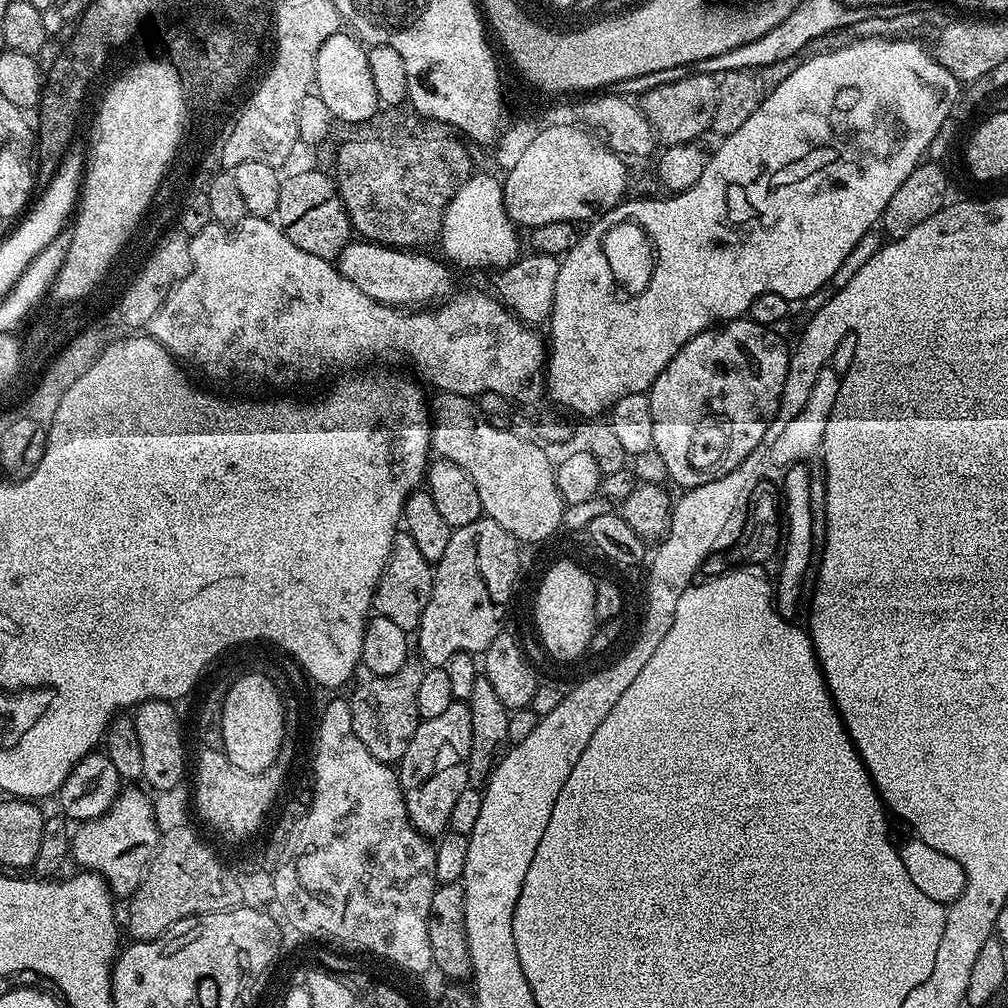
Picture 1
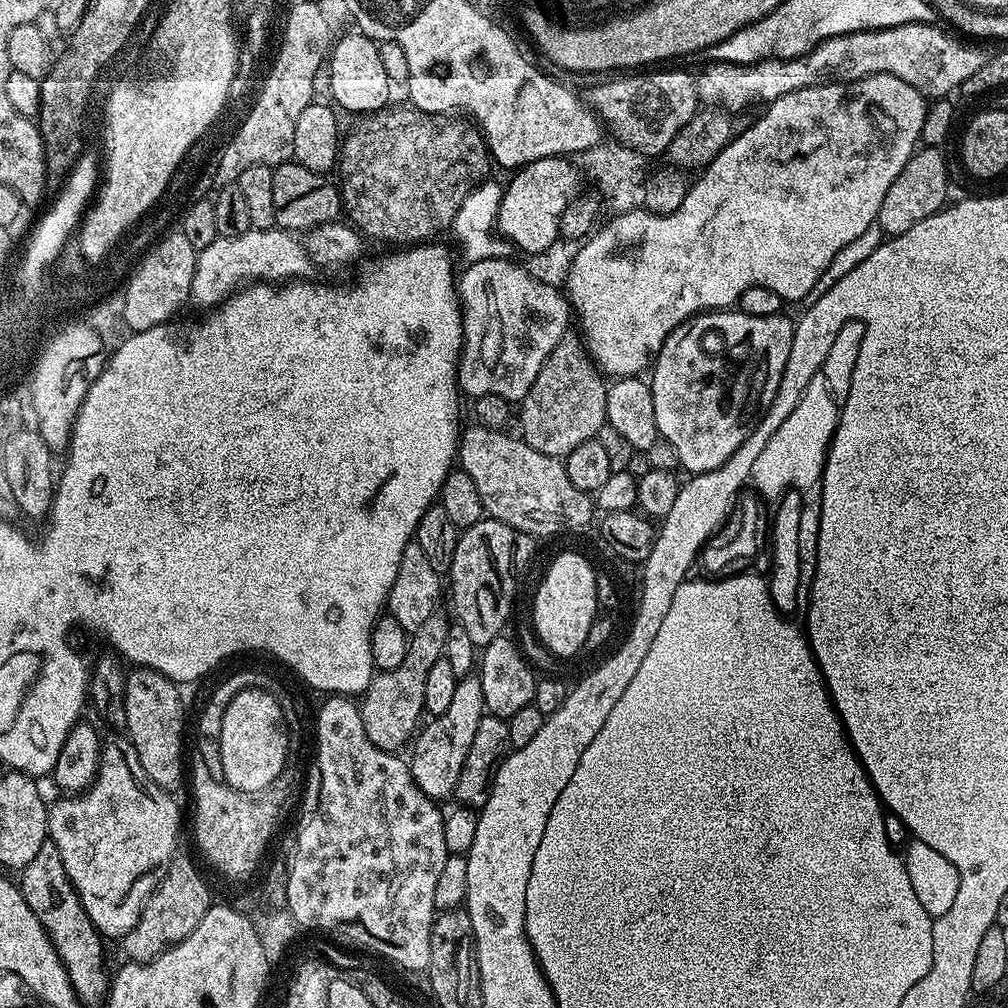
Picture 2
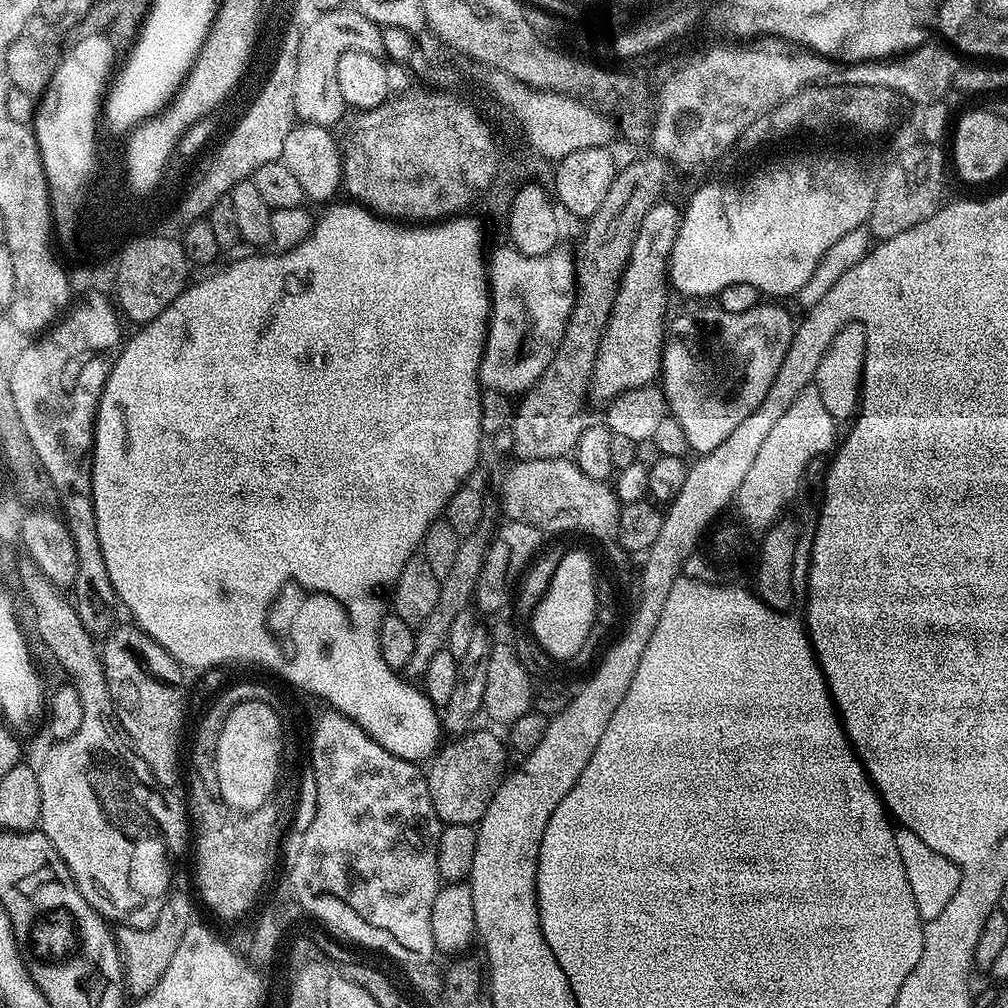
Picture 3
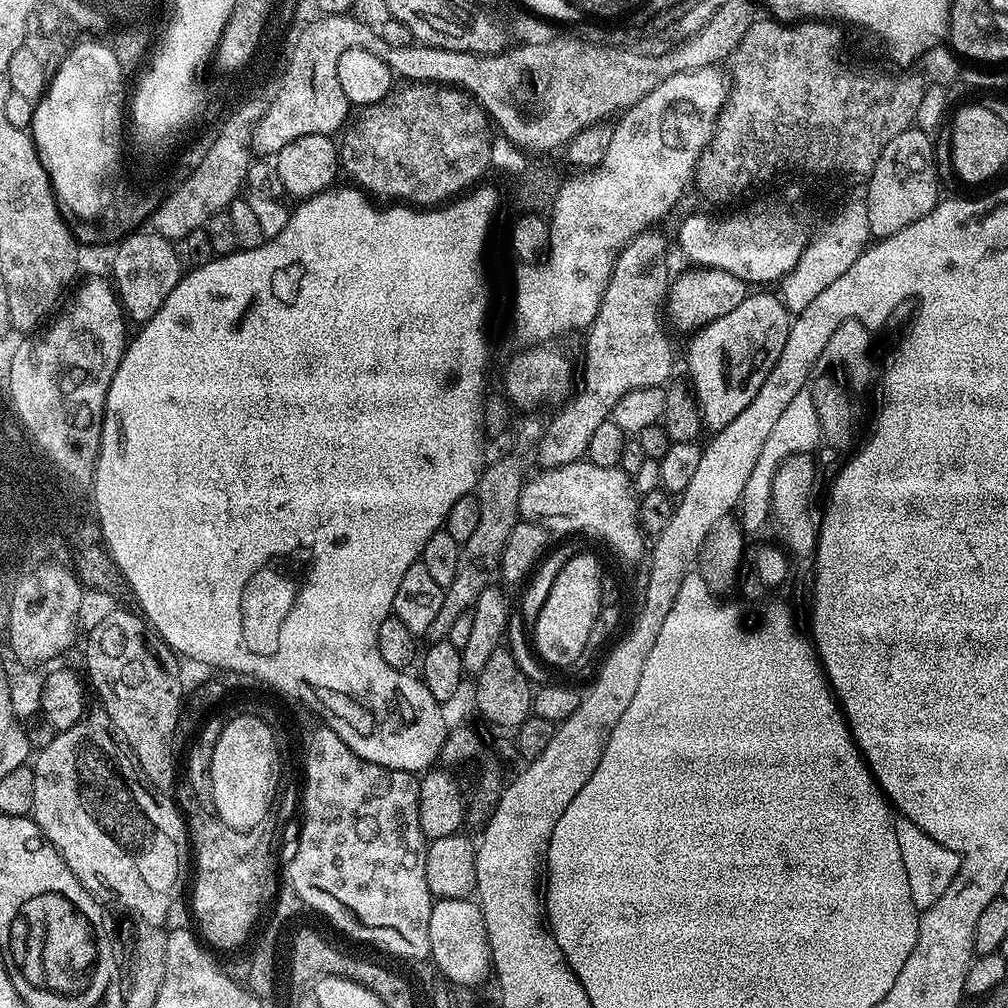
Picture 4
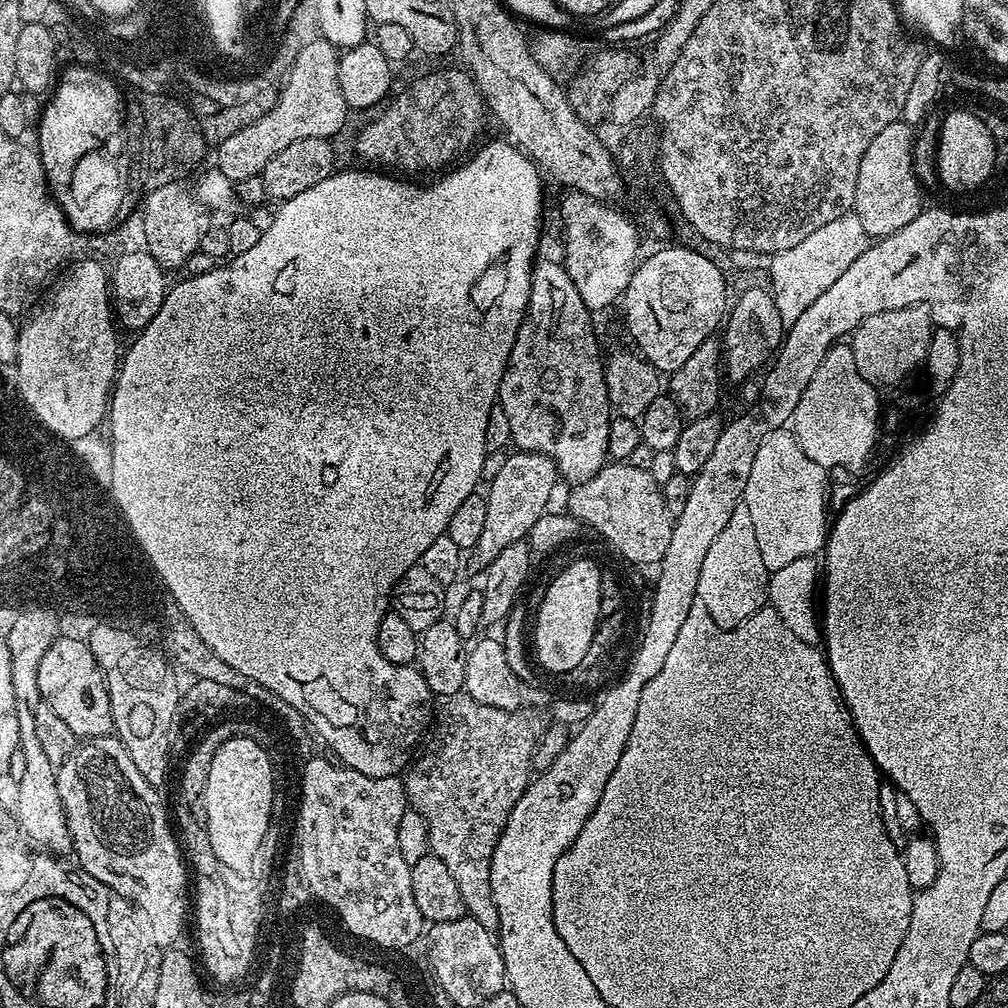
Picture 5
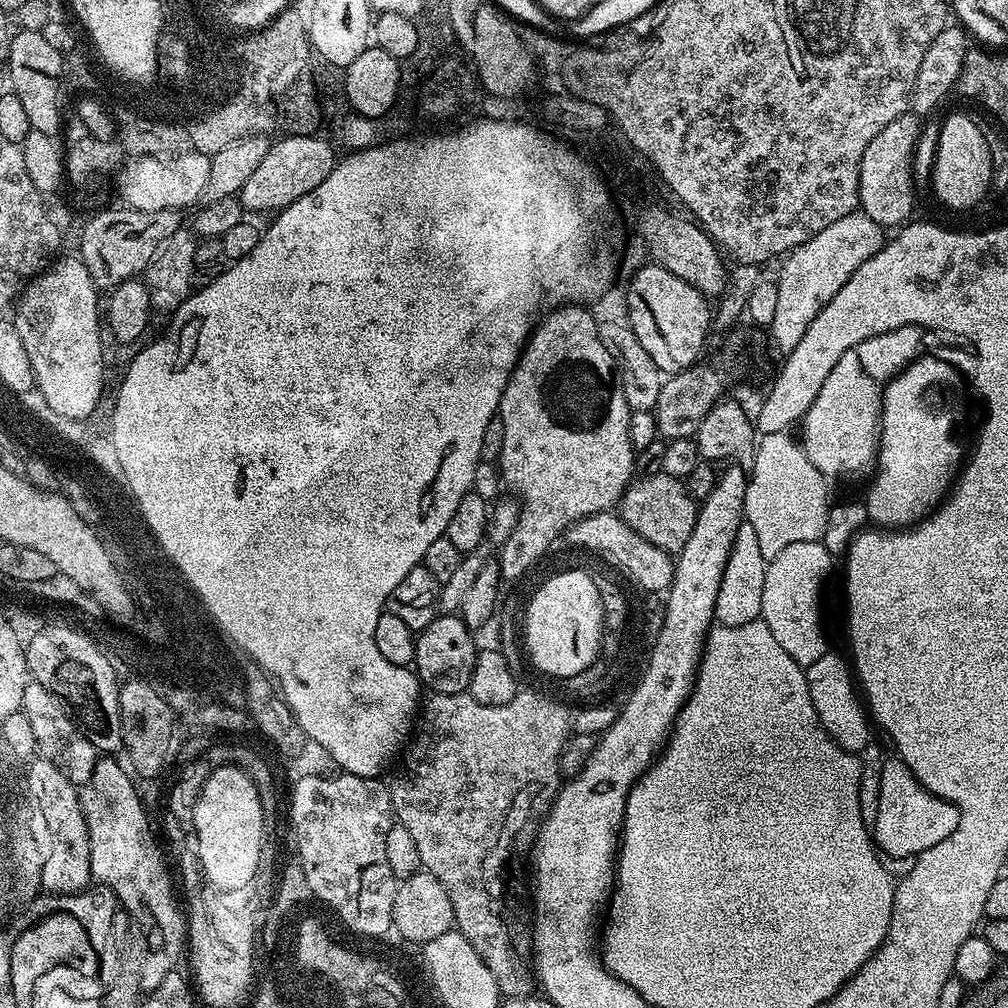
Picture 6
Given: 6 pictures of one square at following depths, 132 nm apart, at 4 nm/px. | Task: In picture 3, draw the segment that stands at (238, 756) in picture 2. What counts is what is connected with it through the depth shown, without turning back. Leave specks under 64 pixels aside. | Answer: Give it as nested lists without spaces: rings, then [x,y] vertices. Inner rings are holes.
[[[253,699],[244,708],[236,708],[230,718],[226,718],[224,732],[218,738],[218,754],[215,756],[214,778],[220,799],[228,796],[232,804],[240,804],[240,808],[252,808],[252,804],[260,804],[264,796],[268,796],[268,788],[272,788],[272,776],[276,776],[276,756],[280,756],[280,728],[276,724],[276,716],[268,708],[260,708]]]

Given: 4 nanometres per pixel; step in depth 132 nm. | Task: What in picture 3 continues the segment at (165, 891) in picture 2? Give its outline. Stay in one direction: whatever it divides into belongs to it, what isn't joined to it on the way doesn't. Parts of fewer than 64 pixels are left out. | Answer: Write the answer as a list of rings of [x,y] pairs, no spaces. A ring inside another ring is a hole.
[[[172,894],[164,901],[158,918],[150,927],[121,927],[119,929],[118,947],[124,966],[124,983],[127,991],[133,997],[145,996],[147,992],[154,990],[154,986],[158,986],[158,982],[162,982],[162,974],[166,974],[166,966],[170,966],[170,962],[174,958],[174,950],[178,950],[178,946],[193,920],[191,898]]]

